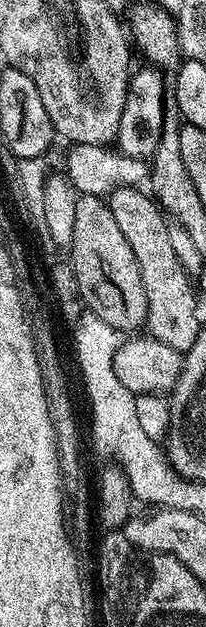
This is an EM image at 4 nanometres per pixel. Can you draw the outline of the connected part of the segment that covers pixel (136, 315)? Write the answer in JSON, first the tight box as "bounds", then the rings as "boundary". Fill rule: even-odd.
{"bounds":[69,194,148,333],"boundary":[[[82,194],[76,198],[69,262],[76,273],[80,299],[91,313],[121,333],[134,332],[146,322],[148,300],[141,287],[139,264],[102,196]]]}

